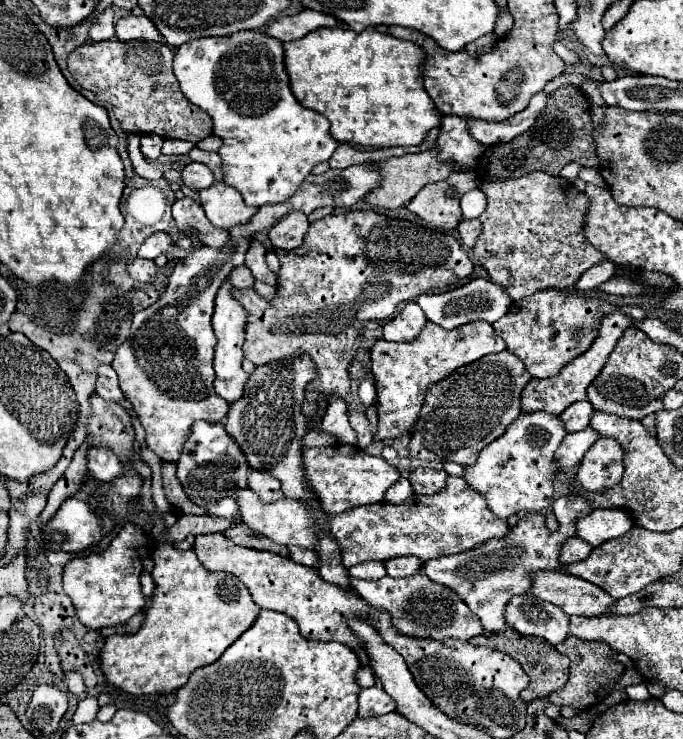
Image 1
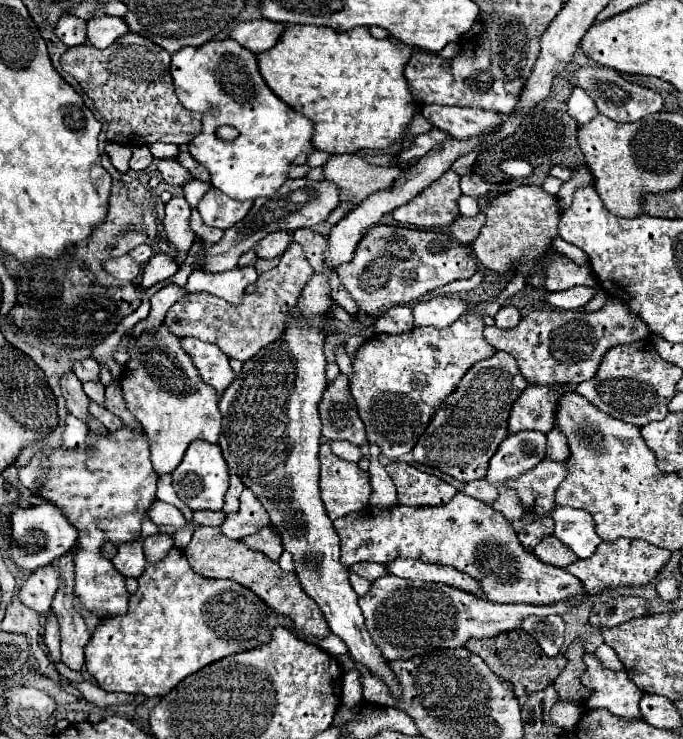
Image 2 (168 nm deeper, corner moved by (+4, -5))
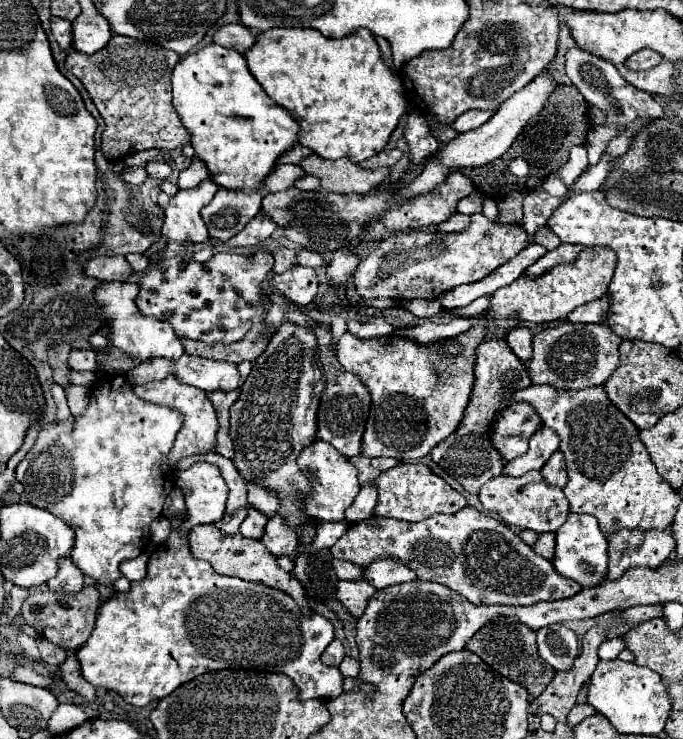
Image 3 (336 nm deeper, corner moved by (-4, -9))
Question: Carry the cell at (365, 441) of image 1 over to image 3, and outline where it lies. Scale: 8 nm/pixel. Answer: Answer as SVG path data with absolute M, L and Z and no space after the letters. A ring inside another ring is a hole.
M286 312L286 316L296 322L296 324L308 324L314 326L318 332L318 344L320 344L320 362L324 366L326 372L326 390L322 392L320 398L320 408L318 408L318 440L330 442L332 446L338 448L338 452L342 452L344 456L352 458L360 454L360 444L362 444L362 434L364 434L364 426L366 426L366 416L370 410L370 394L366 390L366 386L350 372L346 372L338 358L334 356L334 352L330 350L330 340L332 334L330 330L322 324L312 320L308 314L298 314L298 312Z

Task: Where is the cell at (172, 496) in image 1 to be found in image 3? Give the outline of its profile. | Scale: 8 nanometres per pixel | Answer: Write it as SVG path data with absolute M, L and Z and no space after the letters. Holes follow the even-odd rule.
M240 510L240 512L234 512L234 514L224 514L224 518L216 522L216 526L220 530L228 532L228 534L236 534L240 524L242 524L242 520L244 520L244 516L246 516L246 510Z

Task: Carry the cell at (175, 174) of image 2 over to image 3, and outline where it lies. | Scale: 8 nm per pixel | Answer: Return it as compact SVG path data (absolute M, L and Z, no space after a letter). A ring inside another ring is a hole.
M164 160L148 162L148 164L146 164L146 170L148 170L148 176L150 176L150 178L158 178L158 180L166 180L166 178L172 174L170 164L164 162Z

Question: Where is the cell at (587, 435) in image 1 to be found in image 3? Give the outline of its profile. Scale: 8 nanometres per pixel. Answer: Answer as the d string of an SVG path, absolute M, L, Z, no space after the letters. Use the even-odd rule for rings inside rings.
M540 470L536 472L526 472L524 476L496 476L492 480L488 480L480 492L478 498L484 506L486 512L494 512L498 514L498 518L502 522L506 522L508 526L518 526L518 528L528 528L534 532L556 532L566 516L568 516L568 500L562 492L562 488L554 488L554 484L548 484Z

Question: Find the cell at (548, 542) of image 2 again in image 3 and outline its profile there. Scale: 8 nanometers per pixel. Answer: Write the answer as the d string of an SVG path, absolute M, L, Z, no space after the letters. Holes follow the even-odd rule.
M546 532L546 534L540 534L538 542L532 546L536 554L544 556L546 560L554 560L554 550L556 550L556 534L552 532Z

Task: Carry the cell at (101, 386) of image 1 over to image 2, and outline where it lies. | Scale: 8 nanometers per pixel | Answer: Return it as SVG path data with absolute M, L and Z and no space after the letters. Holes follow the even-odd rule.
M94 358L78 360L76 364L72 364L72 370L74 370L74 374L80 380L94 380L94 382L98 382L98 378L100 378L100 368L98 368Z

